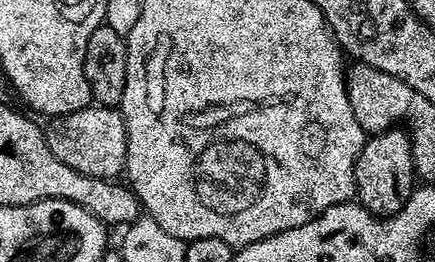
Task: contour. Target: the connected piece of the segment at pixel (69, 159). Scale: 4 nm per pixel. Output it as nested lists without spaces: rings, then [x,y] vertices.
[[[91,103],[85,109],[52,118],[48,124],[44,126],[47,147],[51,147],[51,152],[55,159],[59,159],[59,163],[67,163],[67,167],[92,177],[117,179],[124,174],[127,127],[120,108],[105,103]]]

